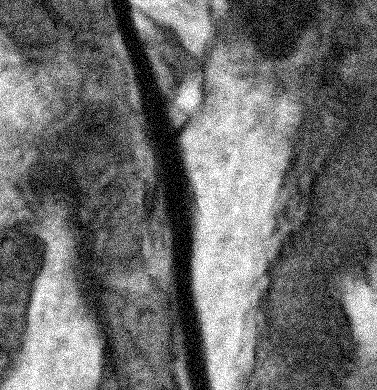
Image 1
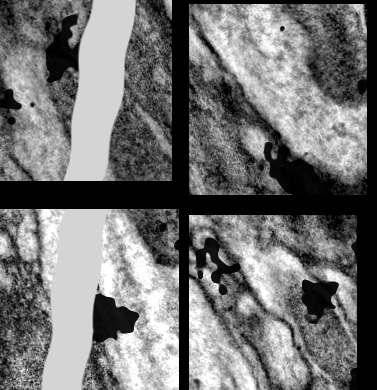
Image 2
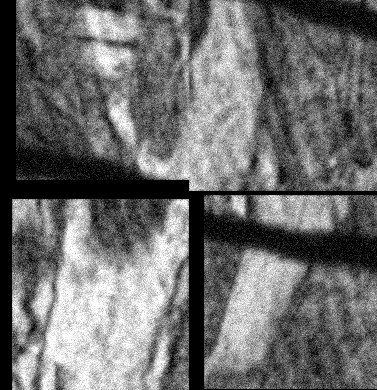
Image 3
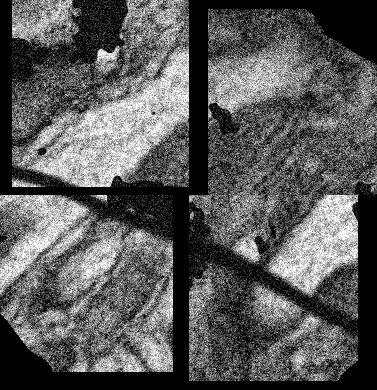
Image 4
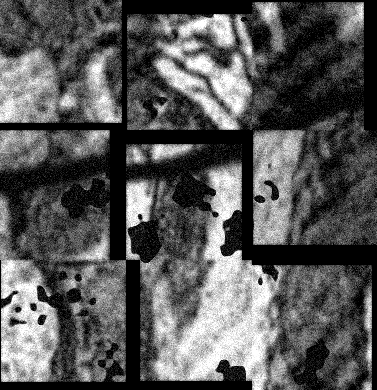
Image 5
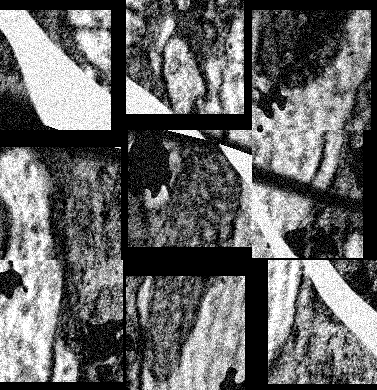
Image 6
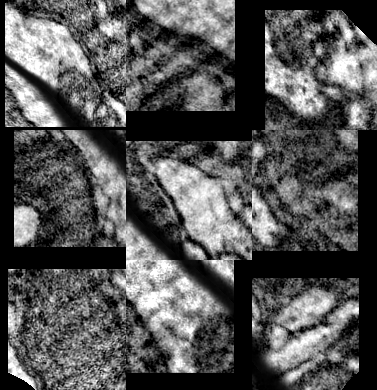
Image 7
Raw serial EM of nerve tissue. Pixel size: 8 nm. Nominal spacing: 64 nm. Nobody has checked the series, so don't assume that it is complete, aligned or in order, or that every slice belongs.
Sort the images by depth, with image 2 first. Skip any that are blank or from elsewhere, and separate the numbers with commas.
2, 4, 3, 6, 7, 1, 5

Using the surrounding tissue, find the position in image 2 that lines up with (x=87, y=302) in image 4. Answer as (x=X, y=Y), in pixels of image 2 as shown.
(x=313, y=356)

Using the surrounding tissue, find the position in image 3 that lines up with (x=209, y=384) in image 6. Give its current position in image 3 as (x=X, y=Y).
(x=253, y=322)

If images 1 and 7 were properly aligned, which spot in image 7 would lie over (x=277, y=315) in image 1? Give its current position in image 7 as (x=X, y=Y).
(x=50, y=150)

